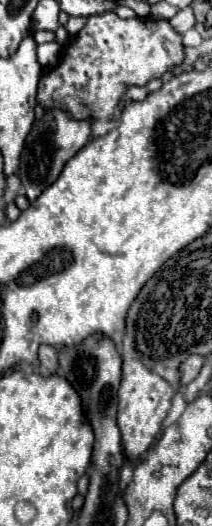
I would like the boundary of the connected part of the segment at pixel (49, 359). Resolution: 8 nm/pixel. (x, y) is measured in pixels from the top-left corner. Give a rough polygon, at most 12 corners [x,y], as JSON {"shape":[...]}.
{"shape":[[39,346],[39,374],[57,372],[57,350]]}

